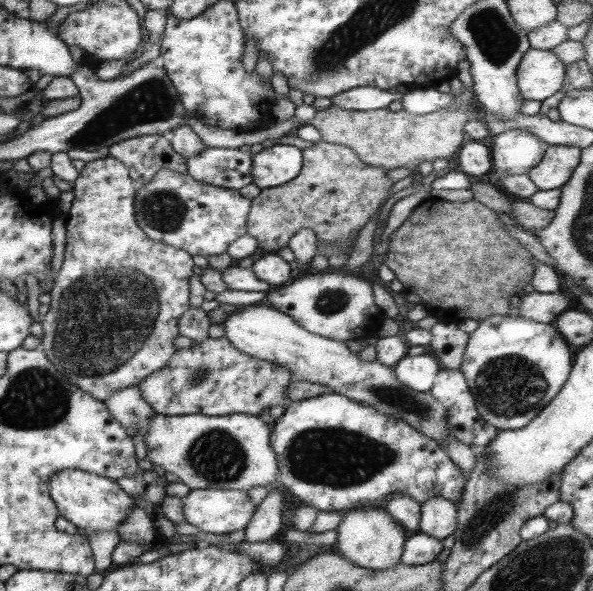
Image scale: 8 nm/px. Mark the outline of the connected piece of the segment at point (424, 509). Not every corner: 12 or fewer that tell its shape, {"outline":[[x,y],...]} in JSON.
{"outline":[[432,496],[419,505],[418,532],[453,535],[456,503]]}

